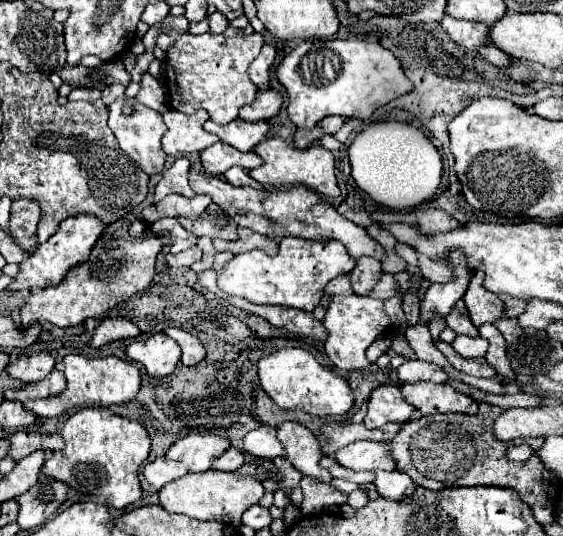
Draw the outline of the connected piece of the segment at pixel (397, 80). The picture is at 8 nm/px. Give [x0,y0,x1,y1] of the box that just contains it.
[275,40,413,128]

